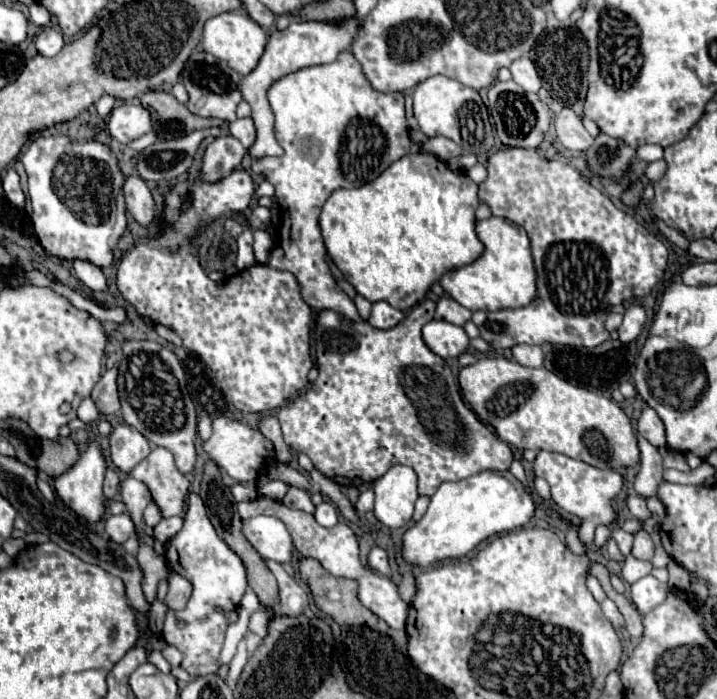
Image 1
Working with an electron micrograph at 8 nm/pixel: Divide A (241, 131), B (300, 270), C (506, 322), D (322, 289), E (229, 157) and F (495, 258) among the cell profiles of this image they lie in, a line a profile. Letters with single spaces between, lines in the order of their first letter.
A
B D
C
E
F

